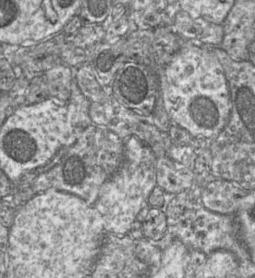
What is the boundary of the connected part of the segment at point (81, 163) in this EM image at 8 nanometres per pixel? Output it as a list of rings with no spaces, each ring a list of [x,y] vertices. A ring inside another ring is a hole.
[[[87,126],[76,141],[66,149],[61,160],[50,170],[37,175],[33,183],[35,193],[48,189],[64,191],[82,198],[94,206],[102,186],[118,171],[124,160],[124,140],[102,126]]]

